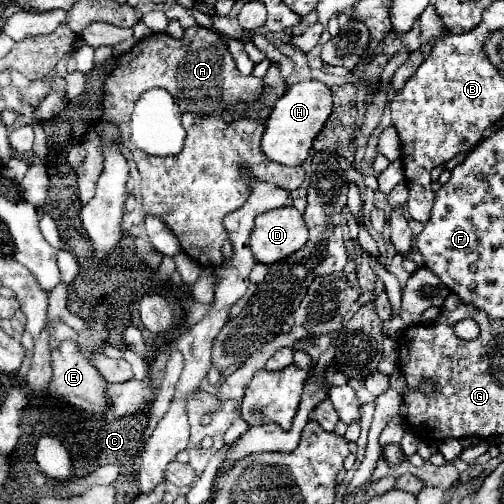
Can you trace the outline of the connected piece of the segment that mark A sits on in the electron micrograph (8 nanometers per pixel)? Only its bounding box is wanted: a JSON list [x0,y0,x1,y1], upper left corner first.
[99,26,306,272]

